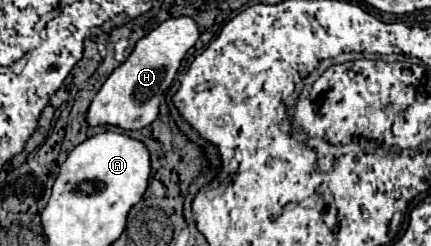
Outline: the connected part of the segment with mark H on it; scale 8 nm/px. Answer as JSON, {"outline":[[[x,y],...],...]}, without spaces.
{"outline":[[[187,16],[169,18],[147,36],[143,36],[135,44],[131,56],[123,64],[119,64],[103,82],[101,90],[97,92],[87,110],[87,124],[115,126],[121,130],[141,130],[149,126],[159,114],[159,102],[165,90],[173,84],[183,56],[197,42],[197,38],[197,24]]]}

